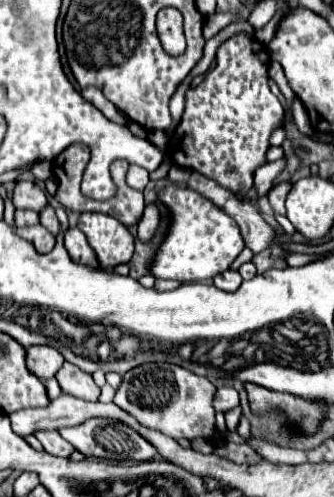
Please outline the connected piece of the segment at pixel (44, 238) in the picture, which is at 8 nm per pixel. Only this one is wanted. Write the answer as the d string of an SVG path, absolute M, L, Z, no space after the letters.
M36 224L36 226L28 226L28 228L16 228L16 234L28 242L34 244L34 248L38 252L50 252L56 244L56 238L42 226L42 224Z

